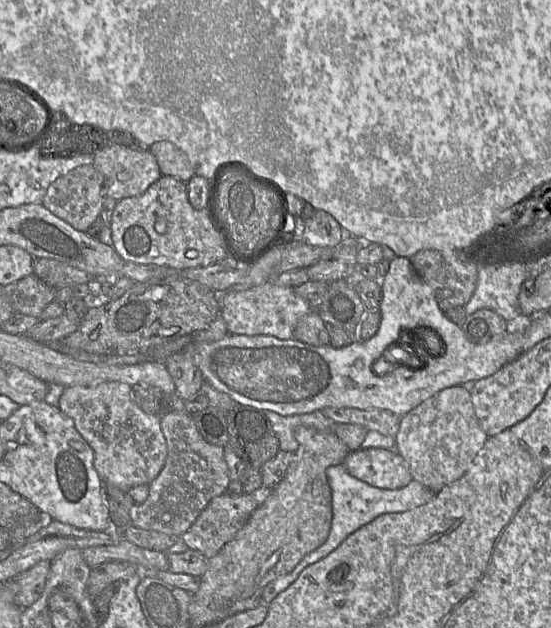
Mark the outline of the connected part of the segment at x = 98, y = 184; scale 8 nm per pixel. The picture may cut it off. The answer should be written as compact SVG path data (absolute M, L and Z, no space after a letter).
M93 164L79 166L56 179L48 187L42 205L74 229L86 232L101 213L104 183Z

